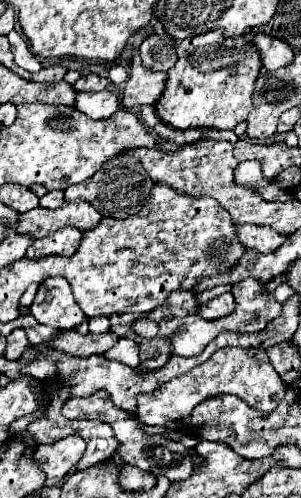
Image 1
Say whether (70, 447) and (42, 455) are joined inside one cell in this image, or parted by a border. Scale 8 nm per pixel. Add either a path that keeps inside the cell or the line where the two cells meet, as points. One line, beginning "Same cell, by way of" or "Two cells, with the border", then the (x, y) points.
Same cell, by way of (56, 455)

